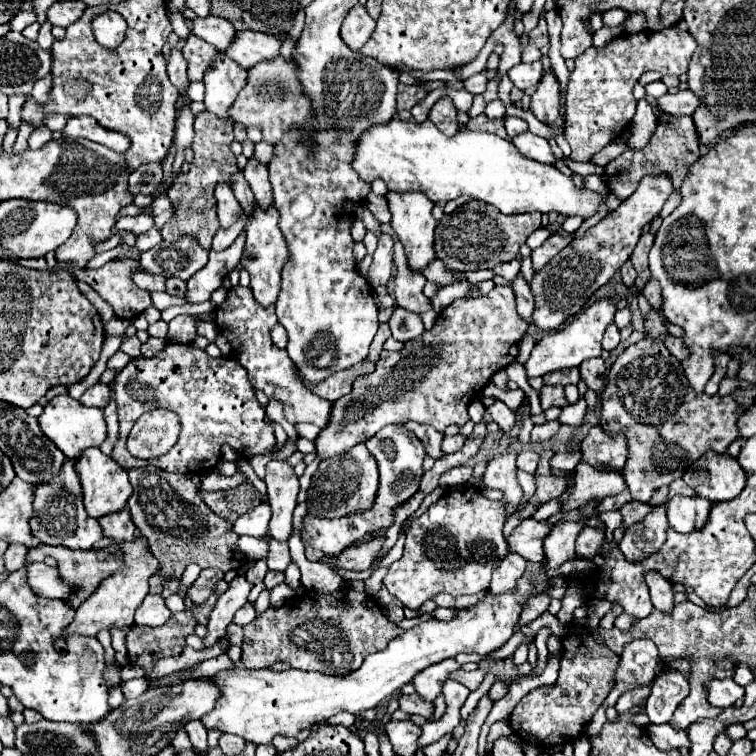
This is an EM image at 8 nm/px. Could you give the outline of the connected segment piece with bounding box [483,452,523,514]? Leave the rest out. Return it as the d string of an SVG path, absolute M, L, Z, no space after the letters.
M505 452L495 456L483 474L487 488L499 488L503 490L503 498L507 500L507 512L513 514L521 502L523 490L517 482L517 466L515 466L517 452Z

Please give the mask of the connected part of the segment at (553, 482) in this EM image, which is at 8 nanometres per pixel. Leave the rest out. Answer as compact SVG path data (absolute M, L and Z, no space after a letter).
M541 450L539 452L541 460L539 460L539 466L537 466L537 472L535 472L535 480L537 480L537 492L531 496L529 504L525 506L525 510L521 514L513 514L505 526L505 536L509 536L509 532L523 520L523 518L529 518L541 504L553 500L553 498L559 498L565 490L567 490L567 480L563 476L553 476L551 474L551 466L549 466L549 460L555 456L555 452L551 450Z

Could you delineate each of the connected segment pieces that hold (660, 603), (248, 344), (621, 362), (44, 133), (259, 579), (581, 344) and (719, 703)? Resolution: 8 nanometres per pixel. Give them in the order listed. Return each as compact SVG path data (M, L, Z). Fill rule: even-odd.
M647 572L645 574L645 582L649 586L651 592L651 604L655 606L655 610L669 614L675 606L673 602L673 590L671 590L671 582L663 580L659 572Z
M237 286L229 290L227 300L215 310L215 324L221 330L221 334L229 340L233 346L235 358L241 362L241 366L249 372L249 380L255 390L263 390L269 398L277 398L283 402L285 418L291 424L299 422L311 422L319 428L327 426L327 418L331 416L333 402L323 400L315 396L311 390L307 390L301 382L295 380L295 364L291 362L289 354L285 350L279 350L269 336L269 330L277 324L275 306L263 308L259 302L255 302L251 288Z
M643 338L637 344L625 348L625 352L615 360L607 374L607 386L601 392L601 418L599 424L607 436L623 434L627 440L627 462L623 466L623 478L631 490L633 500L649 502L659 486L669 486L673 480L681 478L683 472L707 450L727 452L727 446L739 436L737 420L743 410L733 400L733 392L721 396L707 396L705 392L691 390L687 376L683 374L681 362L665 348L657 338Z
M35 128L33 134L29 136L29 148L31 150L39 150L49 140L51 140L51 130L49 128Z
M257 560L249 570L247 570L247 574L245 574L245 578L247 578L247 582L251 582L251 594L249 594L249 602L253 604L255 600L257 600L257 596L263 592L263 588L265 588L265 584L263 584L263 578L265 578L265 574L267 574L267 560Z
M599 300L595 304L591 304L587 310L583 310L577 318L573 318L567 326L563 326L561 330L543 336L535 348L531 350L531 358L525 364L527 376L535 378L535 376L545 376L547 372L553 370L563 370L563 368L575 368L579 366L583 360L601 356L603 348L601 348L601 338L605 334L605 328L609 324L613 324L613 316L617 312L617 306L613 300Z
M715 678L707 682L705 690L707 690L707 700L711 702L711 706L717 706L717 708L729 708L739 698L745 696L745 688L735 684L731 678L725 678L725 680Z

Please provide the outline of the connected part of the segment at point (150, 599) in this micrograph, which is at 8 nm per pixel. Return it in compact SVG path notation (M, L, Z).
M147 594L143 604L135 612L135 624L145 624L145 626L161 626L167 622L171 616L169 608L165 606L163 596Z

